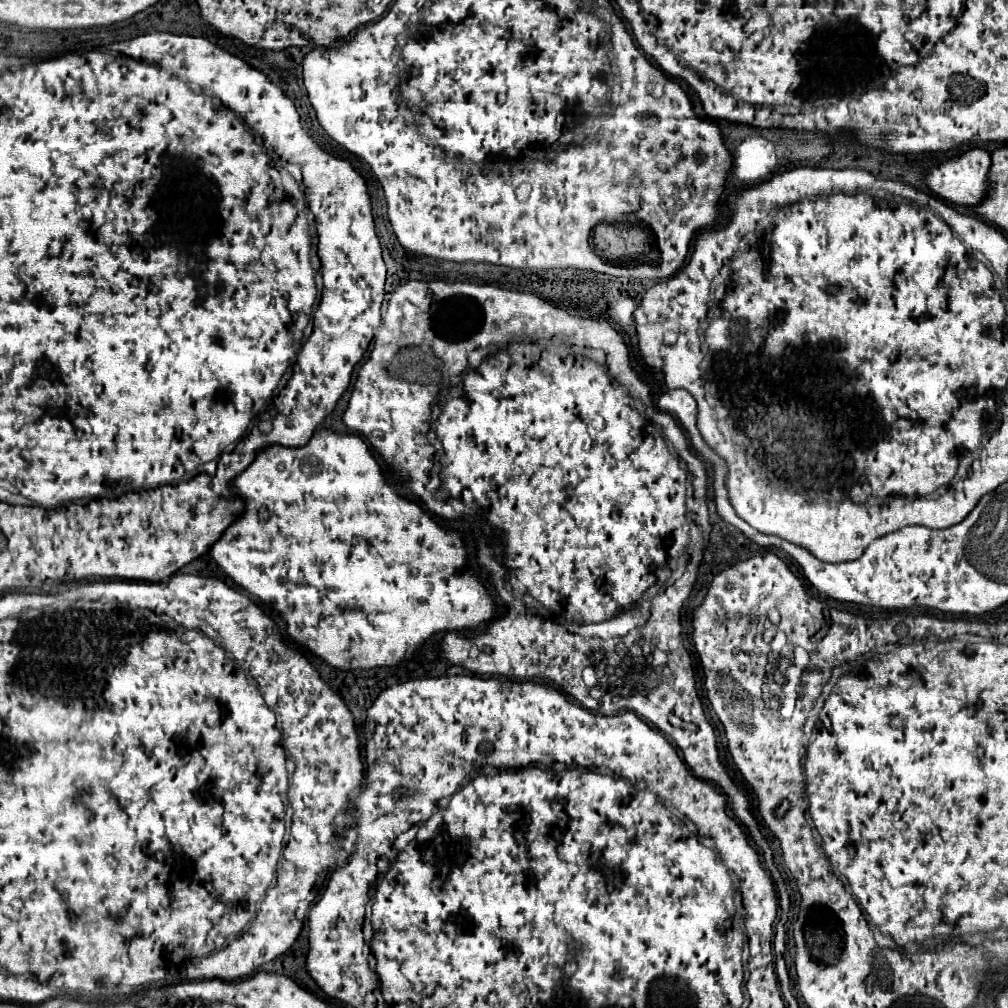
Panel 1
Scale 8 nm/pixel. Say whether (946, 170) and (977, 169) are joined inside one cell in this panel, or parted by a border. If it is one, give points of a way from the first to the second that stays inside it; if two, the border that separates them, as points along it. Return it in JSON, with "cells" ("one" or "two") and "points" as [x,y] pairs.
{"cells":"one","points":[[956,179]]}

